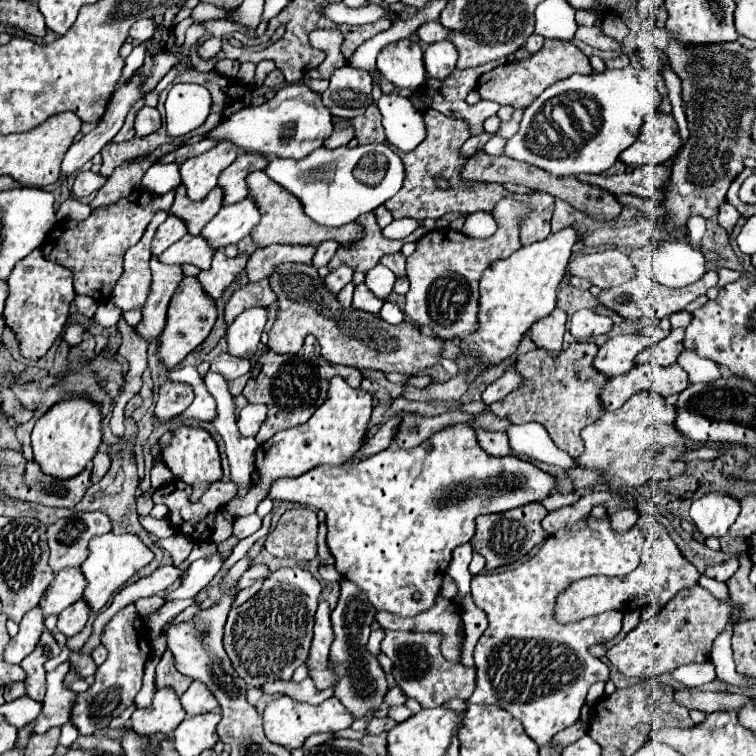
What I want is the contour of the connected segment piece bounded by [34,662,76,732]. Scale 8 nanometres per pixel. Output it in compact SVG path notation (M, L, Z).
M62 662L54 672L48 672L48 690L44 698L44 710L36 718L36 732L46 732L54 726L64 726L70 722L70 714L74 708L76 693L62 688L62 678L68 672L70 662Z

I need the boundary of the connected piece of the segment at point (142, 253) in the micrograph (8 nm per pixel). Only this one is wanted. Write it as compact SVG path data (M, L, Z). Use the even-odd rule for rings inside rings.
M166 212L156 214L152 222L148 224L142 240L132 246L124 254L124 272L120 276L120 282L116 282L112 290L112 304L116 304L120 310L142 310L148 298L148 292L152 288L152 272L150 272L150 258L152 258L152 240L156 234L156 228L168 218Z

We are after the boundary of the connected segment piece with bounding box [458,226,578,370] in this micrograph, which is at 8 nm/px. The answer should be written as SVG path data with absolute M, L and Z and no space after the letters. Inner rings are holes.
M566 226L560 232L550 234L546 240L522 246L516 250L516 254L492 262L484 270L480 278L480 328L476 334L460 338L458 346L464 358L458 362L460 370L472 368L474 360L486 362L490 366L508 358L520 344L524 332L530 330L536 320L548 316L556 308L558 286L566 274L566 264L576 242L578 230L574 226Z

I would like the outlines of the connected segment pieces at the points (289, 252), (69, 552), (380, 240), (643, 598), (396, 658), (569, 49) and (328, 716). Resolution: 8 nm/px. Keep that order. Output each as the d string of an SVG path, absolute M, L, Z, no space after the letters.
M268 246L258 248L246 266L246 274L250 282L258 282L268 278L276 270L276 266L284 262L304 262L308 264L312 260L312 254L316 252L316 246Z
M76 512L48 526L52 570L60 572L68 566L80 566L90 554L90 538L110 530L112 520L104 512Z
M368 212L368 214L362 214L358 218L358 222L366 228L366 234L364 238L360 240L360 244L356 244L354 248L346 248L346 246L340 246L338 254L330 260L328 264L328 270L336 270L338 266L350 266L354 270L360 270L360 272L368 272L370 268L374 268L378 264L378 260L384 256L384 254L395 254L400 252L403 245L408 242L417 242L424 234L429 231L422 225L420 225L408 238L404 240L390 240L384 238L382 234L382 228L378 226L378 220L376 220L376 214L374 212Z
M646 518L646 522L640 522L638 528L644 534L644 548L642 548L640 566L634 572L630 572L628 576L620 576L620 578L616 578L616 576L590 576L590 578L582 578L582 580L572 582L568 588L564 588L556 596L556 606L554 606L556 622L570 624L570 622L580 622L590 616L598 616L608 610L630 612L630 610L644 608L648 604L662 608L680 590L696 586L700 572L690 560L684 558L684 554L678 550L678 546L670 538L668 530L652 518Z
M386 632L382 640L382 652L394 662L392 674L400 690L420 702L422 708L436 708L452 698L468 700L476 688L476 670L468 668L462 662L448 662L442 652L442 634L440 632Z
M546 40L542 50L530 58L502 64L478 80L478 92L484 100L494 100L498 104L510 104L514 108L526 108L532 104L552 82L568 78L570 74L592 74L590 60L570 42L562 40Z
M278 696L274 698L264 714L264 732L266 736L276 742L276 744L282 744L284 748L292 750L292 748L302 748L304 740L310 736L310 734L316 734L316 732L338 732L338 730L344 730L344 728L350 728L350 724L354 722L352 714L342 706L342 702L332 696L328 700L324 700L322 704L314 706L314 704L308 704L308 702L298 702L294 700L292 696Z

